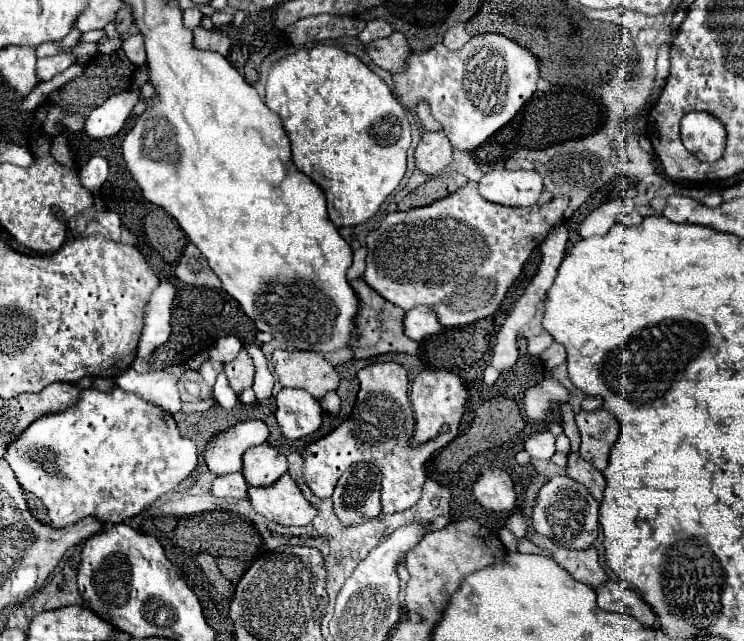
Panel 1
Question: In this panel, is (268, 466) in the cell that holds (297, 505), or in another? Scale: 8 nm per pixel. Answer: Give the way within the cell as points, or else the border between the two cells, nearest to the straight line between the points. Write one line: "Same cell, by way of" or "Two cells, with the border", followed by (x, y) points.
Two cells, with the border (250, 486), (270, 487), (271, 485), (273, 485), (273, 483), (279, 482), (279, 479), (283, 475), (288, 474)

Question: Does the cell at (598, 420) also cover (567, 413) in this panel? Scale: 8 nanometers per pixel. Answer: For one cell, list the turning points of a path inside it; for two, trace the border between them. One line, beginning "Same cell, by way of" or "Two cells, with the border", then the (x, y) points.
Two cells, with the border (576, 414), (575, 421), (577, 422), (577, 427), (580, 431), (580, 449), (578, 453)

